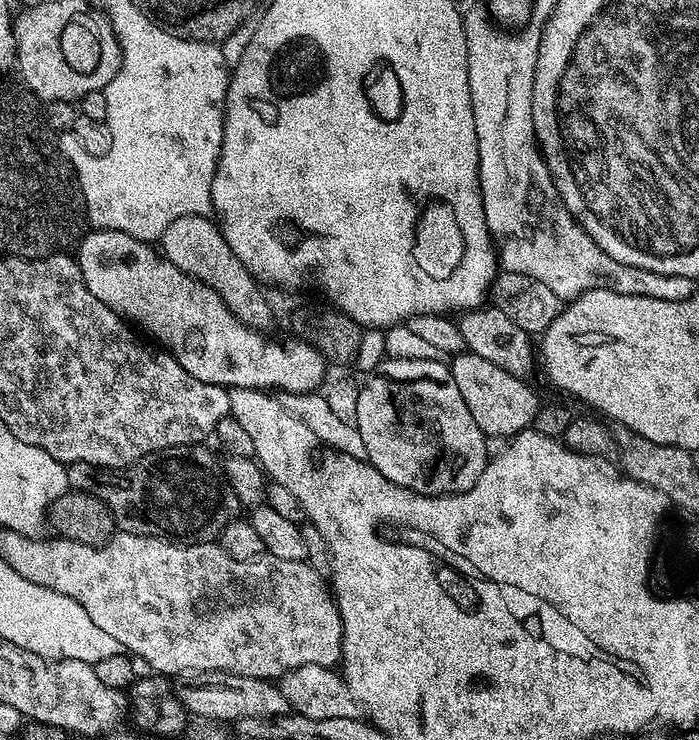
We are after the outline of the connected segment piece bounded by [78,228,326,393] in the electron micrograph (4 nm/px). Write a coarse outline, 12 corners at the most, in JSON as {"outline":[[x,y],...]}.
{"outline":[[80,241],[90,294],[201,382],[312,392],[326,361],[271,340],[151,243]]}

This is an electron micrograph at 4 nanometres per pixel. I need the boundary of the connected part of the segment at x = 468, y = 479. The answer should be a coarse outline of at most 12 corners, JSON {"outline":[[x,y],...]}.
{"outline":[[384,358],[354,425],[378,474],[470,490],[484,431],[444,360]]}

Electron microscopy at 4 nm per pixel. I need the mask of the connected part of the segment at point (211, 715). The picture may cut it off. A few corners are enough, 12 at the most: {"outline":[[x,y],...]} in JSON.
{"outline":[[193,672],[175,689],[204,720],[235,722],[290,710],[279,683]]}

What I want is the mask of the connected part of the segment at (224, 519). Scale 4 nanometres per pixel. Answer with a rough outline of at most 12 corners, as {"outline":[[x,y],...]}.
{"outline":[[203,443],[67,465],[116,527],[219,541],[242,505]]}

